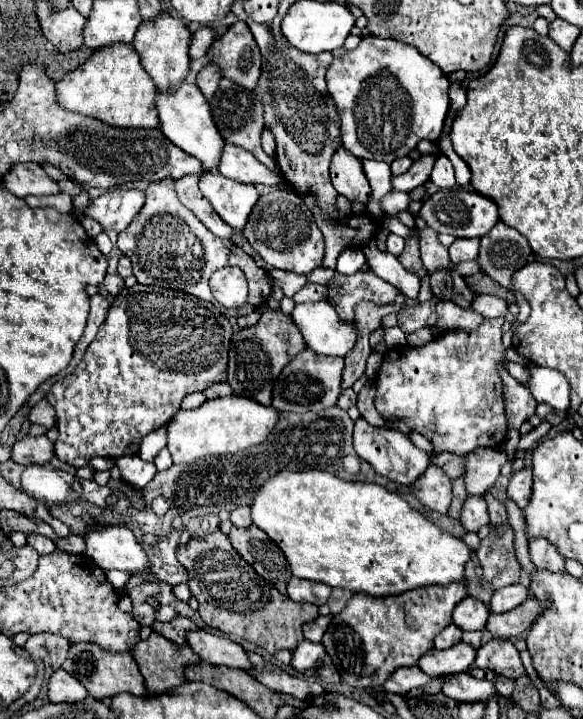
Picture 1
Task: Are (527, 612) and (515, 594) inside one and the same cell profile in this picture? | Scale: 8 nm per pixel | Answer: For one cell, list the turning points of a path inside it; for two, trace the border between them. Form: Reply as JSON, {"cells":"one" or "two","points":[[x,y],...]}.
{"cells":"two","points":[[491,613],[507,613],[512,609],[518,608],[522,603],[524,603],[524,601],[526,601],[527,598],[529,598],[530,595]]}

